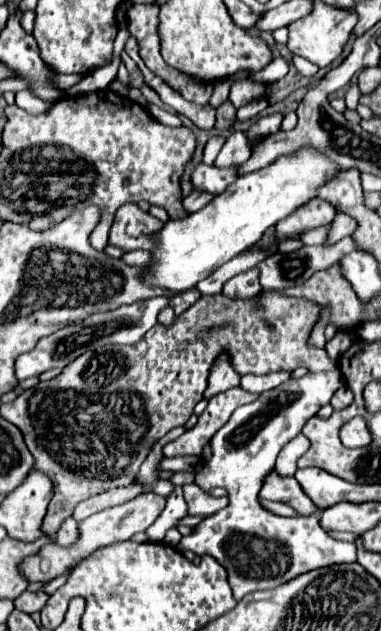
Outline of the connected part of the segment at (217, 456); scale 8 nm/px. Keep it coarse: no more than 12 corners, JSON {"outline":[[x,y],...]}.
{"outline":[[307,373],[239,407],[195,473],[229,505],[181,547],[235,599],[355,561],[317,515],[259,503],[279,451],[343,385]]}

